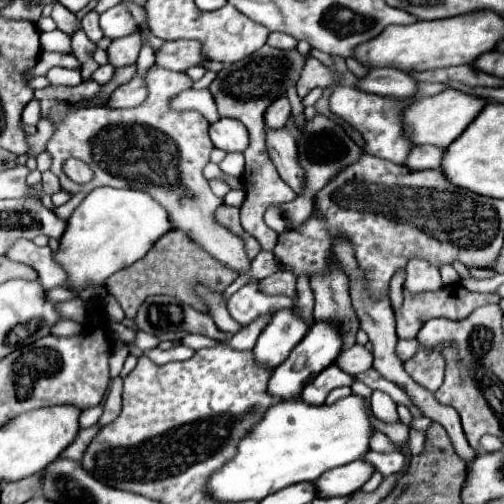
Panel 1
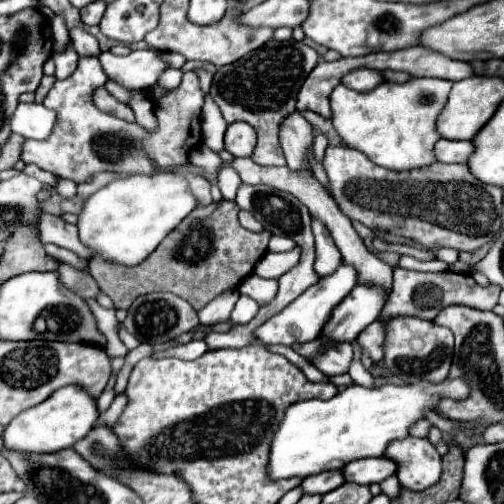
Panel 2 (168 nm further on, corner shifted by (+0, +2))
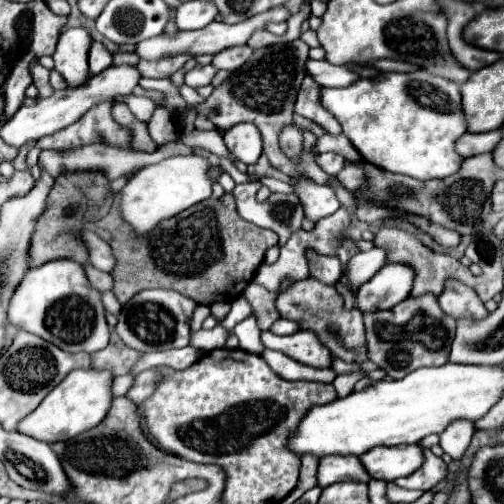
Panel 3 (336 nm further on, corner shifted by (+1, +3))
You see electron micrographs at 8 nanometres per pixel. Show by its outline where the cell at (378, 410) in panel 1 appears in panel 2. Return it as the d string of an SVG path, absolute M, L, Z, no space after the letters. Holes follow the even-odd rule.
M355 340L351 343L353 347L353 360L351 360L351 368L347 374L351 374L353 382L355 384L363 384L363 386L373 386L373 376L369 374L369 370L361 364L361 348L359 348L358 342Z

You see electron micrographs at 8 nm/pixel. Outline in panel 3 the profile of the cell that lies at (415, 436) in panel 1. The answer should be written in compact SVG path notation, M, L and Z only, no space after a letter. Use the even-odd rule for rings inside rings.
M424 449L424 463L422 467L402 479L396 479L394 483L402 489L420 489L430 491L436 483L440 483L448 475L448 465L442 461L442 457L434 455L430 449Z

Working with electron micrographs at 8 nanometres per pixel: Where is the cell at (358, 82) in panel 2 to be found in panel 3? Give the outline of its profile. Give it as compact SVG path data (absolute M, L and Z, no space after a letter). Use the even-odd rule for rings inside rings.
M312 61L306 63L308 75L312 75L322 87L348 87L356 83L360 77L358 73L346 69L344 65L332 65L328 61Z

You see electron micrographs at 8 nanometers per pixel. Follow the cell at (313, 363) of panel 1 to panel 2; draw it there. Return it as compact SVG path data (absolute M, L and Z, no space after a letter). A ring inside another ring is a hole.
M355 286L349 298L337 306L337 314L333 314L333 322L325 326L325 334L321 334L321 338L329 338L329 342L353 342L365 326L381 316L387 300L389 294L381 286Z

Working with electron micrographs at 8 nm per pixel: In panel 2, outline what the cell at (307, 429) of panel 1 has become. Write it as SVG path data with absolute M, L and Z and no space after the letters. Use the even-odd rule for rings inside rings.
M445 378L437 384L427 380L395 386L383 384L379 388L347 386L331 400L305 400L287 408L269 458L269 476L279 478L307 478L325 470L343 468L345 464L367 458L383 456L387 446L395 440L409 436L409 428L425 418L427 412L439 412L439 402L449 398L455 402L467 400L471 386L465 378Z

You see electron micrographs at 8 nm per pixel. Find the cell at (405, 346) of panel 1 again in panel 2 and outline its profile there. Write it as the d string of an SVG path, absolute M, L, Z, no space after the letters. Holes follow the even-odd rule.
M377 320L377 322L373 322L373 324L369 324L359 336L357 336L357 342L359 342L359 346L363 348L363 350L367 350L369 352L369 358L373 360L373 362L379 362L381 360L381 342L383 342L383 338L385 338L385 334L381 334L381 322Z

